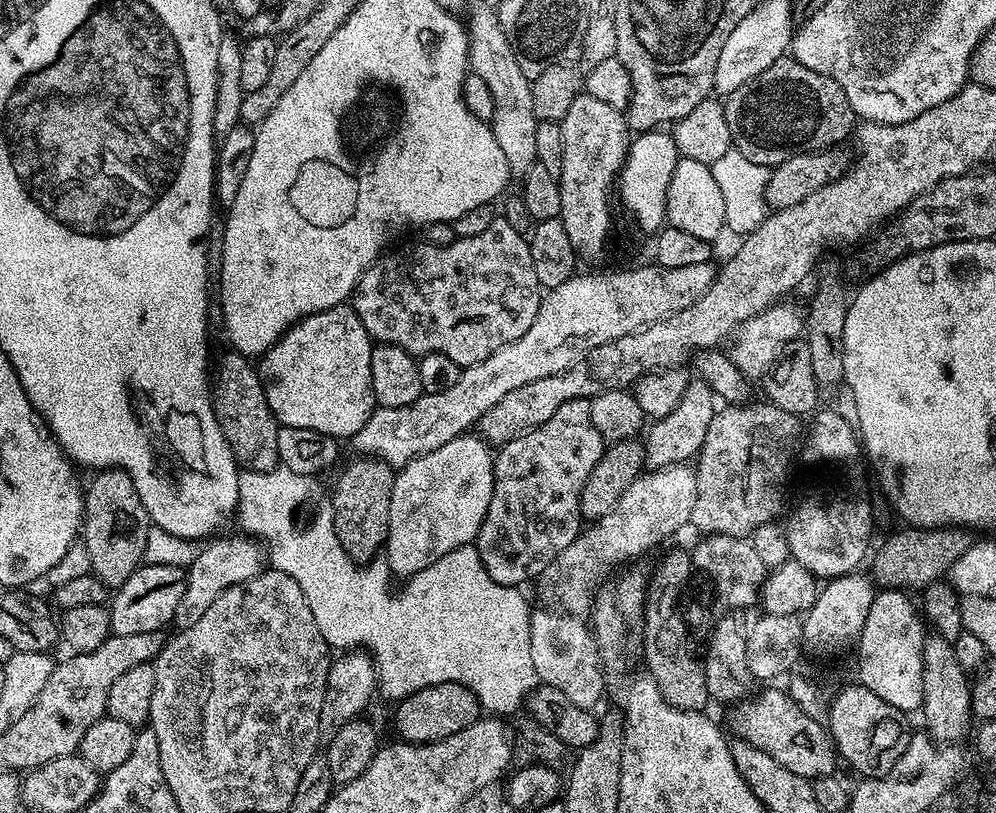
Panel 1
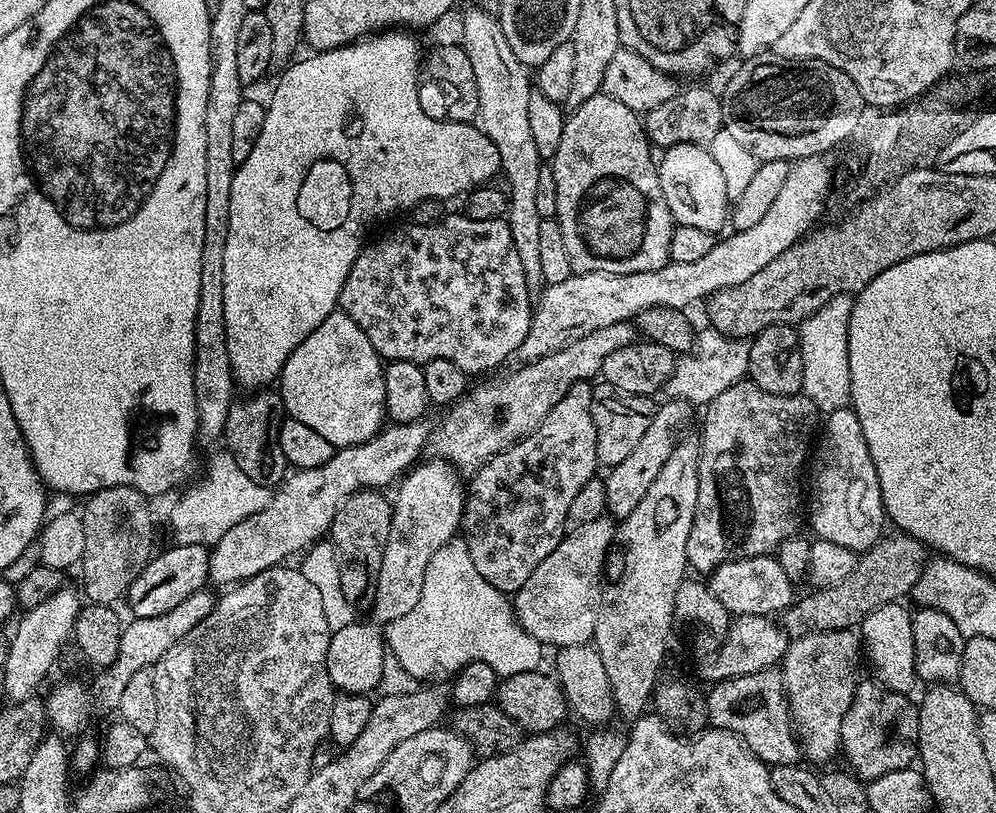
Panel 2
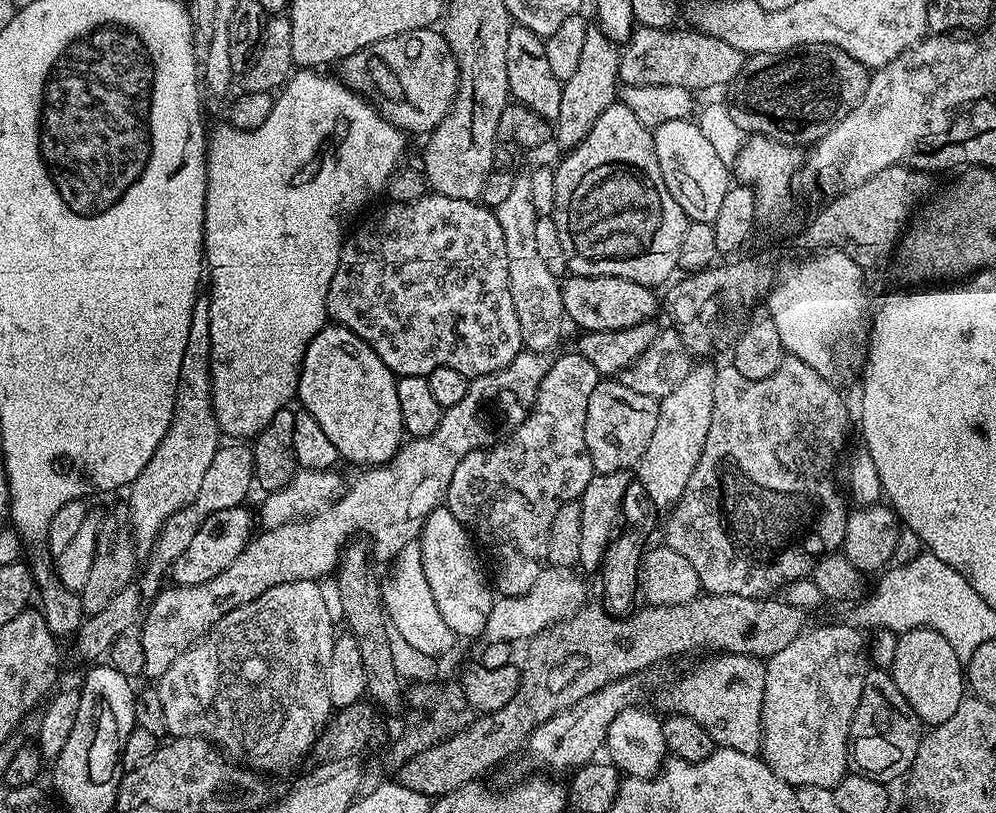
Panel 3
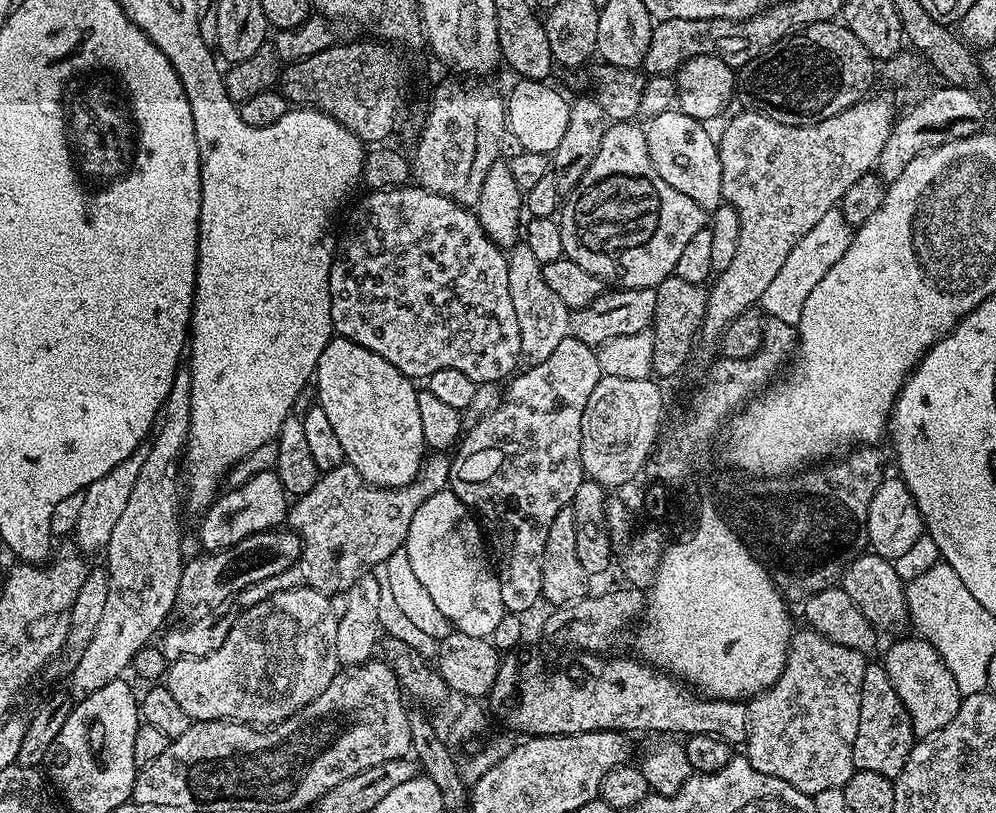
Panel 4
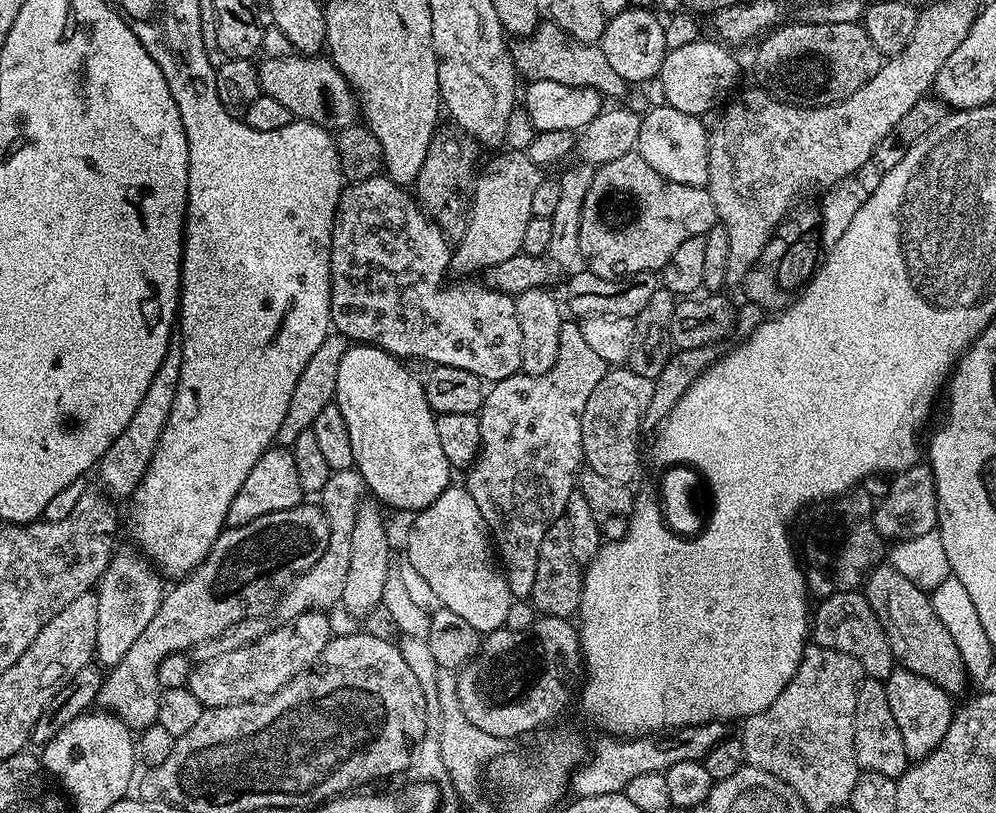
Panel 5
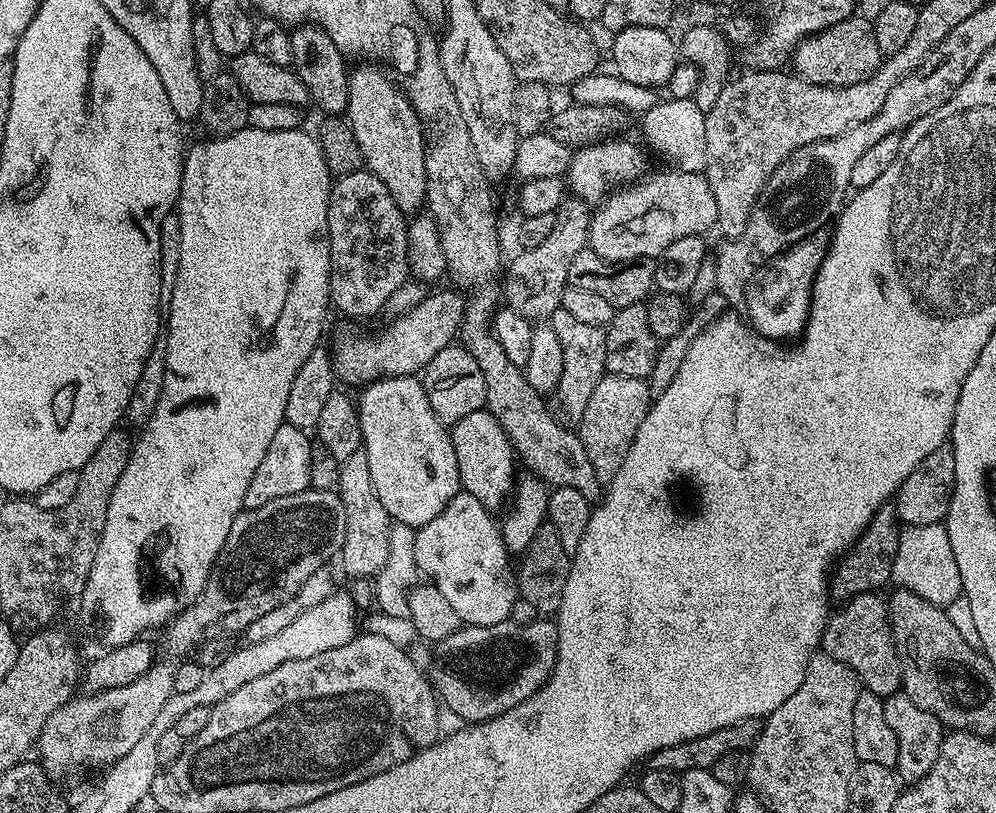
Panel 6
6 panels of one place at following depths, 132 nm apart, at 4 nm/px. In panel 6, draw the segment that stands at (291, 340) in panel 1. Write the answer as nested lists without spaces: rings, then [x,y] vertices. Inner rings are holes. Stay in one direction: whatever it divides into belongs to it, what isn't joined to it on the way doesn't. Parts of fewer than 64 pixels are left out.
[[[415,375],[382,377],[363,385],[359,392],[360,438],[362,451],[370,466],[370,478],[374,478],[374,490],[378,490],[382,506],[386,506],[395,523],[405,524],[412,529],[420,528],[426,522],[438,518],[438,514],[446,510],[450,498],[461,491],[458,458],[454,454],[449,429],[430,410],[423,379]]]

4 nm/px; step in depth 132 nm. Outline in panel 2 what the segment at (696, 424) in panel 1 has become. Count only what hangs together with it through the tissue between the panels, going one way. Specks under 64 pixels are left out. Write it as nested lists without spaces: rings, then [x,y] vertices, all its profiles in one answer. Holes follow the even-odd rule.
[[[665,399],[665,404],[655,409],[652,414],[650,426],[646,426],[646,434],[642,434],[642,439],[634,445],[634,451],[625,460],[618,462],[612,468],[607,469],[603,477],[606,486],[606,512],[613,521],[619,522],[627,518],[630,510],[642,502],[646,490],[654,483],[654,478],[658,478],[658,470],[666,466],[666,458],[670,458],[676,427],[683,420],[688,420],[694,412],[693,405],[684,400]]]

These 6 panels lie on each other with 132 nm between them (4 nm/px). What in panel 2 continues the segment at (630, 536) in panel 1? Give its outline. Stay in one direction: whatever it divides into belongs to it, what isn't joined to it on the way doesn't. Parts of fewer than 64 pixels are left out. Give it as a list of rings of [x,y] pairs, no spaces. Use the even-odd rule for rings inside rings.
[[[607,515],[599,516],[594,522],[590,522],[586,526],[569,531],[561,540],[560,544],[538,565],[538,570],[534,570],[534,574],[530,574],[530,578],[526,578],[526,582],[514,594],[514,607],[516,610],[516,618],[520,621],[520,625],[534,638],[540,640],[541,645],[556,644],[557,649],[569,648],[570,646],[578,646],[579,644],[588,644],[592,640],[594,634],[594,626],[598,622],[598,610],[602,599],[602,585],[604,580],[604,555],[608,552],[608,547],[614,544],[614,524]]]

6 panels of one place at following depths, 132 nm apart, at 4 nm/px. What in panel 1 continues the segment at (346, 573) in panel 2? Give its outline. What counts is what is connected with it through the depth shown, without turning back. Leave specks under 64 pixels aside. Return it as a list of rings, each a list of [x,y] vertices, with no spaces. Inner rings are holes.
[[[359,457],[340,474],[332,492],[332,525],[339,544],[356,564],[375,559],[385,547],[389,532],[390,494],[393,492],[395,471],[383,460]]]

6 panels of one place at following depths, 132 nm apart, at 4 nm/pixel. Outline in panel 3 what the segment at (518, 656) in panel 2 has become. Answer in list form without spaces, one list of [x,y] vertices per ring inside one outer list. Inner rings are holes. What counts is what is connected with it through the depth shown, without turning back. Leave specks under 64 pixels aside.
[[[419,543],[408,544],[394,558],[396,569],[392,577],[383,581],[384,609],[391,627],[406,638],[406,642],[414,646],[414,649],[422,654],[435,658],[442,657],[443,652],[452,648],[452,643],[458,640],[455,632],[446,626],[442,614],[438,612],[438,606],[434,600],[434,594],[430,592],[430,582],[426,580],[424,562],[420,553]]]

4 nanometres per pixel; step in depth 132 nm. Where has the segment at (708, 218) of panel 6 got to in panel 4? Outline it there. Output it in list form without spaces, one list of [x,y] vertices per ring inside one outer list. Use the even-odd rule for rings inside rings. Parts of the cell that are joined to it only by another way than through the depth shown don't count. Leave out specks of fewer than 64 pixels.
[[[612,122],[605,127],[594,162],[575,190],[567,193],[558,219],[564,256],[578,262],[582,270],[599,276],[605,282],[613,280],[616,283],[613,285],[620,288],[655,289],[666,277],[675,273],[678,258],[690,238],[706,227],[706,212],[698,202],[674,189],[662,178],[648,153],[645,129],[638,125],[636,122]]]

